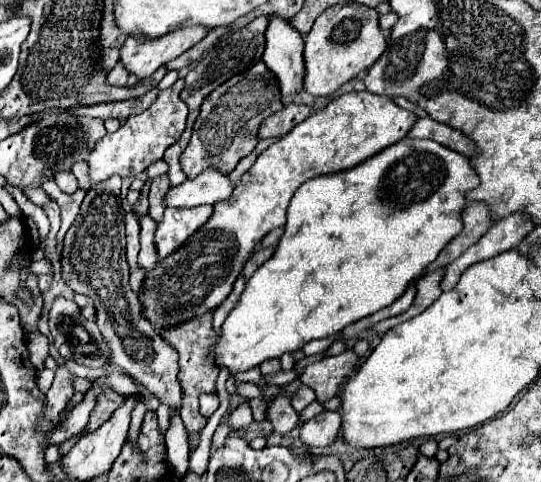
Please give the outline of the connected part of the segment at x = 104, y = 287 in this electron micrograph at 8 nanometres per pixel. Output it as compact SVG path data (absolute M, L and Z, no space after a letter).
M111 176L87 190L81 210L65 234L61 252L61 276L67 286L93 298L97 324L111 346L113 364L123 368L135 382L143 384L159 402L171 408L181 406L181 386L177 380L177 350L141 316L141 302L129 286L129 266L125 260L125 210L119 200L121 176Z

